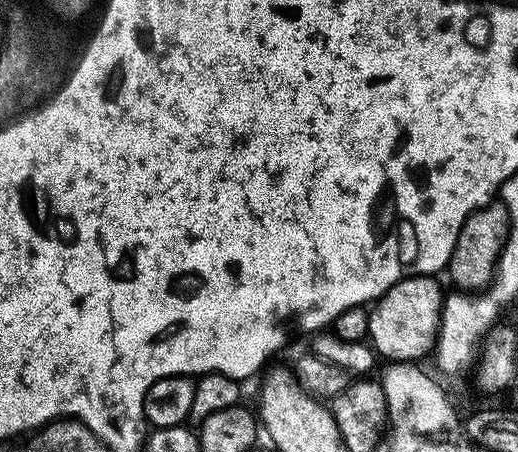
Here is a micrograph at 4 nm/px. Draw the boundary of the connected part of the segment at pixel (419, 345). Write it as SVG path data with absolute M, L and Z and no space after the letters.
M432 275L418 277L404 277L398 283L391 285L382 296L377 297L368 314L368 336L372 349L389 362L406 361L419 362L419 357L424 357L433 350L436 344L436 334L440 332L440 311L443 304L443 294L437 278Z

